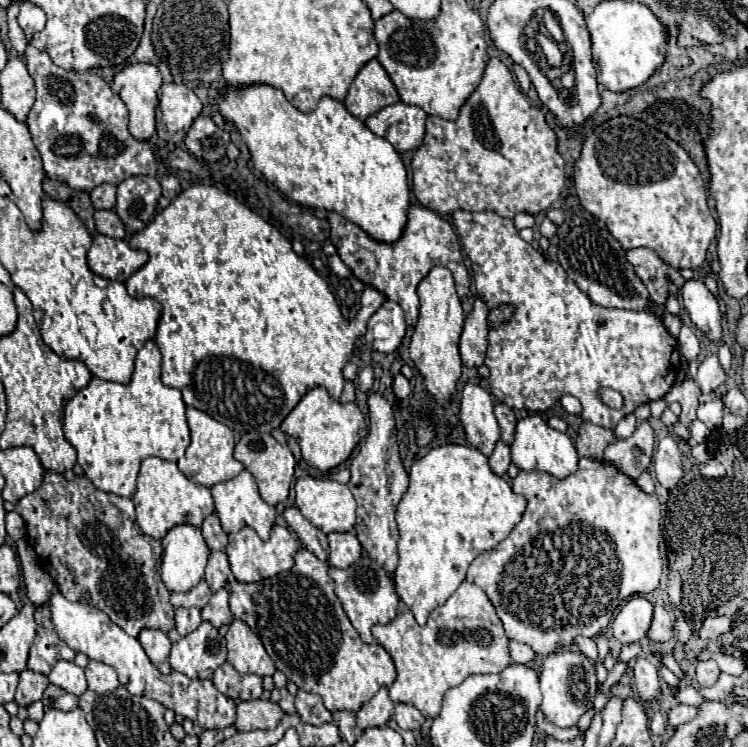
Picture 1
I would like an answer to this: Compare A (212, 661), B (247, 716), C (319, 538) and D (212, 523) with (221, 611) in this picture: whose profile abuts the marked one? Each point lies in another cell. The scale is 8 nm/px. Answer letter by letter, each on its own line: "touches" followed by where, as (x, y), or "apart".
A: touches (210, 624)
B: apart
C: apart
D: apart

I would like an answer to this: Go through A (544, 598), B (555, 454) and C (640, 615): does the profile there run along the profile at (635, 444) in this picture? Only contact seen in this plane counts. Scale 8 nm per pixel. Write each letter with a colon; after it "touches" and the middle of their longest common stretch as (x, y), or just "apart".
A: touches (619, 470)
B: apart
C: apart

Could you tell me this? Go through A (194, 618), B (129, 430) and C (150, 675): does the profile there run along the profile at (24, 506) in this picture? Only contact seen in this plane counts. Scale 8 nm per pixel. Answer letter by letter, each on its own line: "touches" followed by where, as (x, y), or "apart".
A: touches (174, 618)
B: touches (105, 490)
C: touches (99, 610)

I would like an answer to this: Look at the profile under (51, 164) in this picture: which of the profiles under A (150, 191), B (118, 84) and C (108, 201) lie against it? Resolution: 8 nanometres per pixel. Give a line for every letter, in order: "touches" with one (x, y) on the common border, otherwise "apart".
A: touches (136, 175)
B: touches (127, 115)
C: touches (102, 184)

